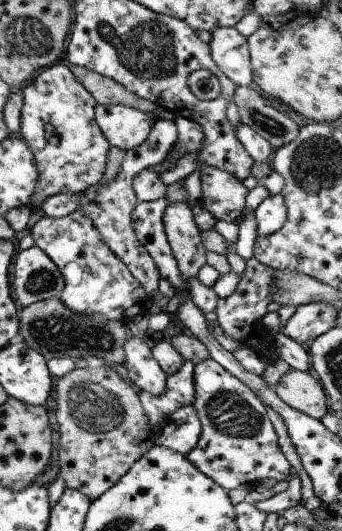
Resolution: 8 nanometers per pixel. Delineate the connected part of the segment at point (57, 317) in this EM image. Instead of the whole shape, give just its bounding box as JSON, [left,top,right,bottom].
[17,298,130,364]

